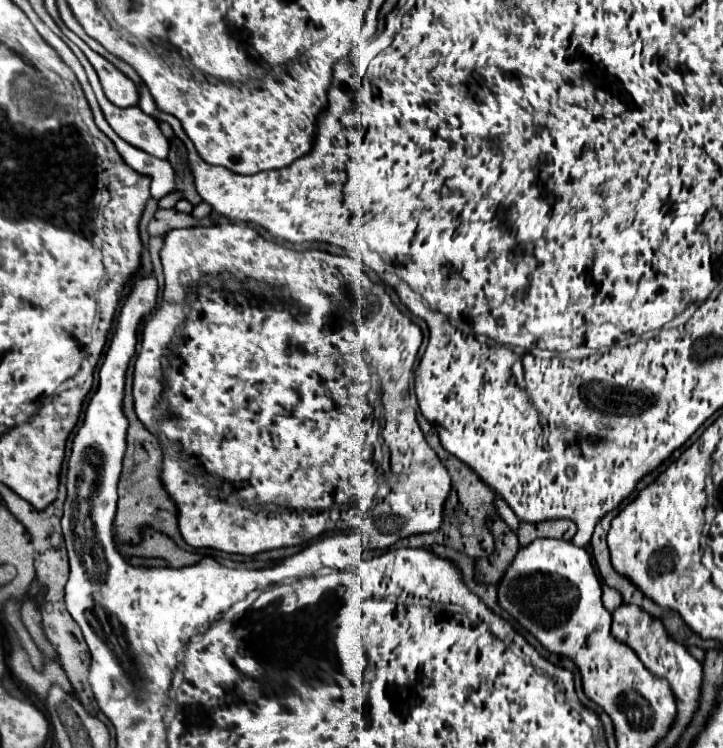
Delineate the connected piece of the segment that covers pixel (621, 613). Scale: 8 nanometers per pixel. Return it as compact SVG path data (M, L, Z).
M618 606L614 610L614 628L612 628L612 636L624 644L628 644L638 658L644 662L644 666L656 676L666 678L676 694L676 702L678 702L678 720L674 724L676 732L684 732L692 720L692 716L696 714L698 706L700 706L700 690L702 690L702 682L704 682L704 674L702 674L702 664L688 654L688 650L684 646L680 646L678 642L674 642L666 628L660 624L660 620L652 618L648 612L640 610L638 606Z

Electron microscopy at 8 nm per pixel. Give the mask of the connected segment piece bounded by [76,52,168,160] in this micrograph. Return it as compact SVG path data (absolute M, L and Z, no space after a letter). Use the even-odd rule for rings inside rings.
M76 52L76 58L80 60L80 64L86 68L86 76L88 82L92 84L92 90L96 94L96 100L102 108L104 118L108 120L108 124L112 126L112 130L128 144L164 160L168 158L168 140L164 138L158 122L150 116L146 116L144 112L140 112L138 106L132 108L116 108L114 104L108 104L108 98L104 96L102 88L100 88L100 80L96 76L96 72L90 68L88 60L84 58L82 52Z

